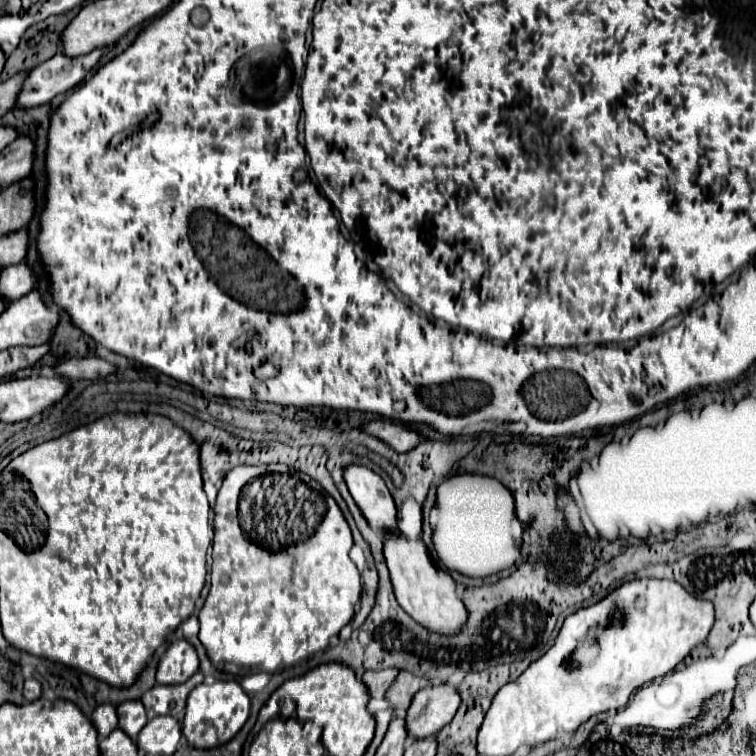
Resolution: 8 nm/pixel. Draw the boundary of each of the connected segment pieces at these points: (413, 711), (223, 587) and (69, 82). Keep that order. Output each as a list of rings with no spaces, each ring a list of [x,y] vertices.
[[[453,685],[425,687],[413,695],[405,715],[407,735],[413,739],[425,739],[437,735],[457,711],[459,697]]]
[[[245,465],[231,469],[217,495],[213,529],[211,591],[199,611],[199,641],[207,649],[207,657],[217,671],[243,677],[289,667],[329,647],[331,637],[339,635],[353,619],[355,603],[361,593],[361,577],[355,563],[349,559],[349,549],[353,545],[351,529],[335,499],[309,475],[293,471],[287,465]]]
[[[97,47],[91,53],[79,57],[57,53],[43,65],[37,65],[29,71],[29,77],[23,85],[23,91],[19,95],[19,107],[43,105],[49,103],[55,95],[73,89],[99,63],[103,53],[103,47]]]

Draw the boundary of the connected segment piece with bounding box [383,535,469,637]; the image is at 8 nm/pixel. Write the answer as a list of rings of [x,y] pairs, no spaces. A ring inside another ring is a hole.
[[[385,535],[383,547],[387,567],[391,573],[391,583],[399,605],[409,613],[419,625],[437,635],[457,635],[463,625],[467,625],[469,613],[463,601],[457,597],[455,581],[443,569],[437,569],[427,553],[423,541],[409,541],[405,535]]]

